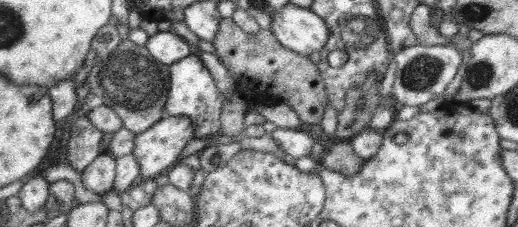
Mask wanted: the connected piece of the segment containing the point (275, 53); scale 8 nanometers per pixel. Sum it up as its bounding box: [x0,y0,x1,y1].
[212,17,329,141]

